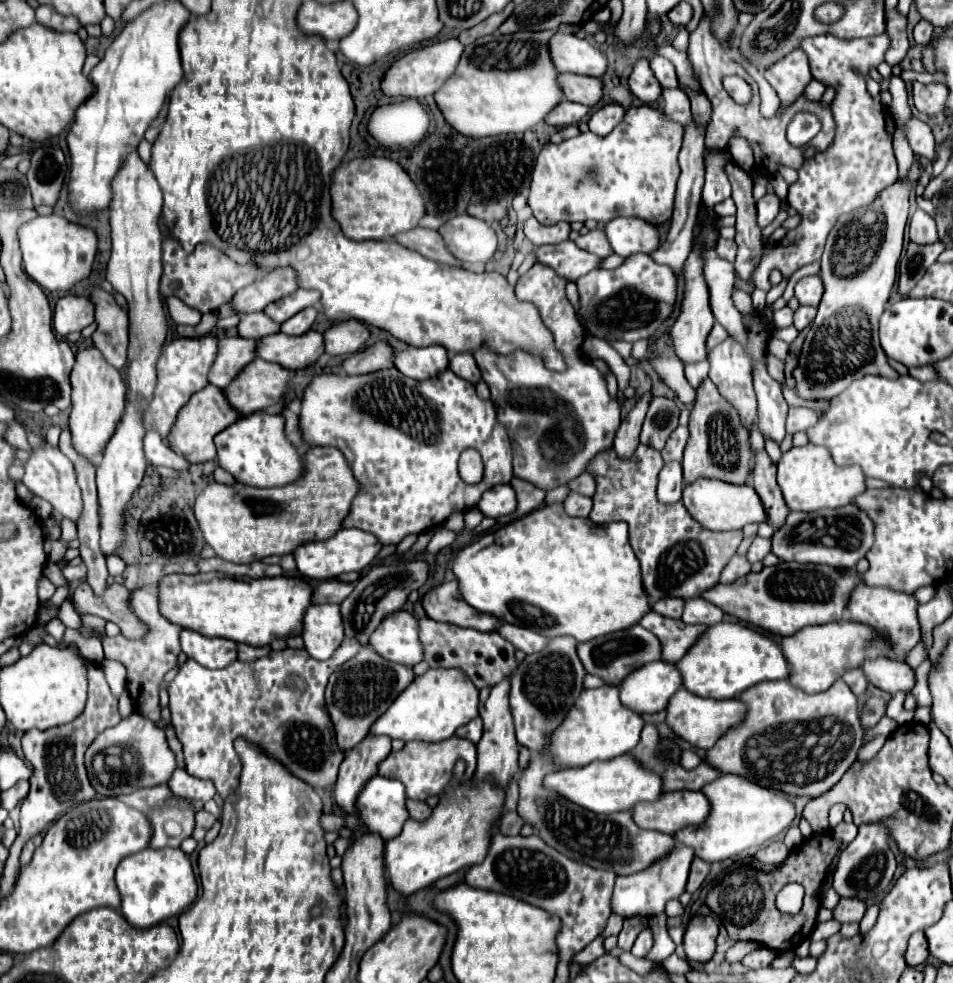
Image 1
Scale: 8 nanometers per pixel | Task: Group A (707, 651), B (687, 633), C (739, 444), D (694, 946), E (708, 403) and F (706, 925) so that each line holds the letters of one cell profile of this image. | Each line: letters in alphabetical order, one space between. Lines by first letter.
A
B
C E
D F

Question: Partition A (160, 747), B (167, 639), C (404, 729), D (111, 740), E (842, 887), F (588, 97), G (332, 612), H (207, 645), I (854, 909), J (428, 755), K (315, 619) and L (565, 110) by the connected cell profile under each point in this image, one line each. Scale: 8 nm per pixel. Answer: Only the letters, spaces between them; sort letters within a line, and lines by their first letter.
A D
B
C
E
F
G K
H
I
J
L

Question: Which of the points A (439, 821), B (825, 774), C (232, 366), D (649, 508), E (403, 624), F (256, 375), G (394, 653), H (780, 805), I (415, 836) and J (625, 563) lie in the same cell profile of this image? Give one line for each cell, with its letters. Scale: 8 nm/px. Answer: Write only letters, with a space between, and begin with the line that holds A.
A I
B
C
D
E G
F
H
J

